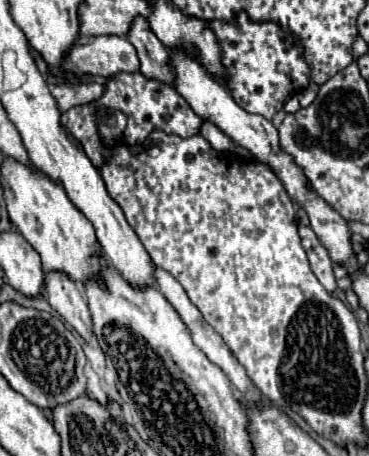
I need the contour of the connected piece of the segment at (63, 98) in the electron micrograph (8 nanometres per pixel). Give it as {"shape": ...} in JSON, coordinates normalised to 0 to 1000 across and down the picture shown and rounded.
{"shape":[[[225,184],[225,189],[138,189],[138,206],[149,211],[160,241],[182,246],[192,232],[214,232],[230,228],[241,219],[263,219],[274,215],[285,202],[285,184]]]}

